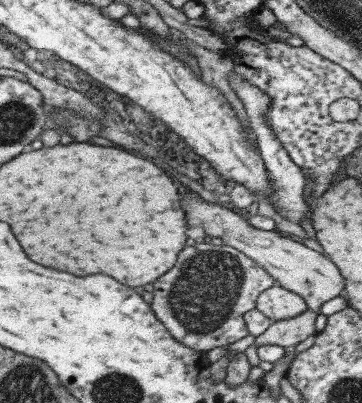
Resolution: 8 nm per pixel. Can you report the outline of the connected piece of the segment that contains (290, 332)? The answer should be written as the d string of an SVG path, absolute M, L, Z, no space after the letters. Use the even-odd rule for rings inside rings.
M306 309L294 318L273 321L273 323L253 342L256 349L262 345L276 345L291 349L307 337L315 334L314 321L317 313Z

